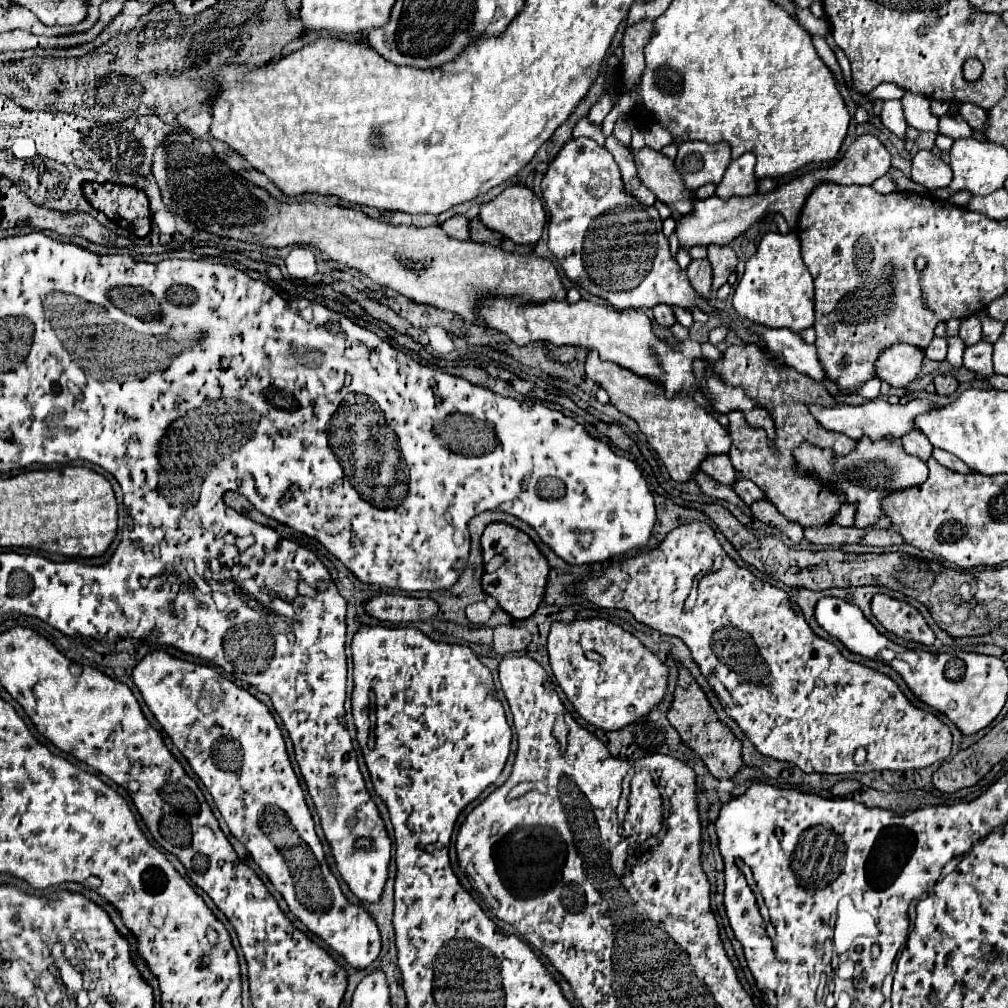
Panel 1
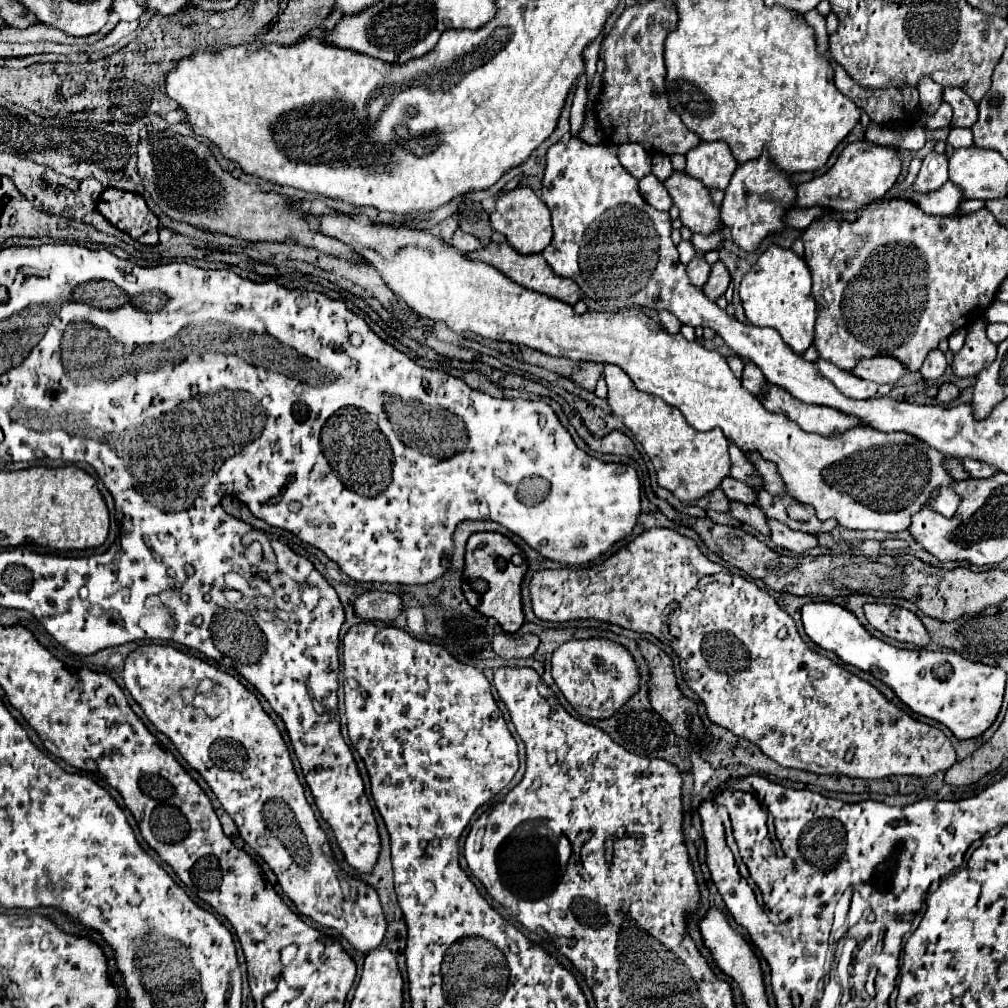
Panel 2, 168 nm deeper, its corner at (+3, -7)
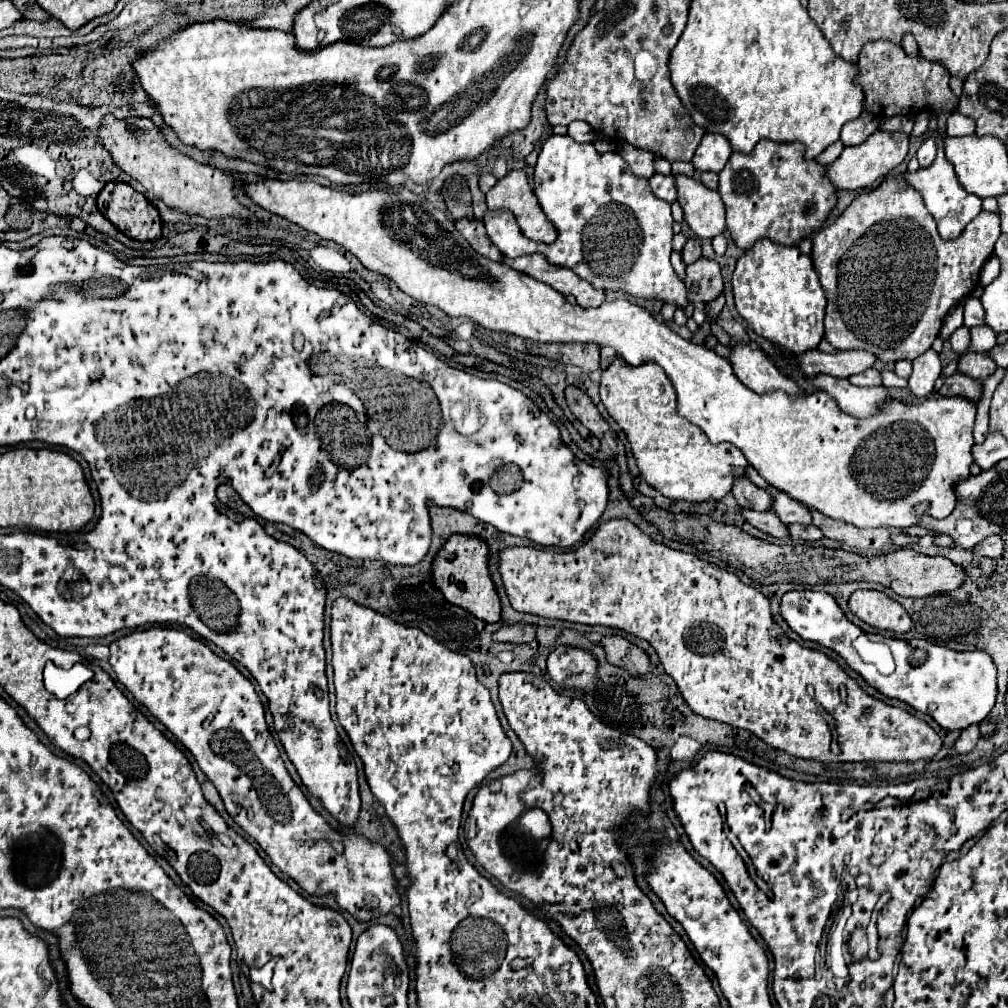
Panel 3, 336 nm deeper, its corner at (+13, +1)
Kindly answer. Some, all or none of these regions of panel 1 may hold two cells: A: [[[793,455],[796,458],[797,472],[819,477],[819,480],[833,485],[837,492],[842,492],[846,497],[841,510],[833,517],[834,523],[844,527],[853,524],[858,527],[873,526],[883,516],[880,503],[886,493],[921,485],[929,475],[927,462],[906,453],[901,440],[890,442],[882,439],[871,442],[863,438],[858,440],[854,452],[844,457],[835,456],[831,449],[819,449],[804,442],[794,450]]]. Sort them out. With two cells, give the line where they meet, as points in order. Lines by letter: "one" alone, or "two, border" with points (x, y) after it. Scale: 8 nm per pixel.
A: two, border (846, 502), (849, 501), (856, 506), (854, 513), (855, 523)

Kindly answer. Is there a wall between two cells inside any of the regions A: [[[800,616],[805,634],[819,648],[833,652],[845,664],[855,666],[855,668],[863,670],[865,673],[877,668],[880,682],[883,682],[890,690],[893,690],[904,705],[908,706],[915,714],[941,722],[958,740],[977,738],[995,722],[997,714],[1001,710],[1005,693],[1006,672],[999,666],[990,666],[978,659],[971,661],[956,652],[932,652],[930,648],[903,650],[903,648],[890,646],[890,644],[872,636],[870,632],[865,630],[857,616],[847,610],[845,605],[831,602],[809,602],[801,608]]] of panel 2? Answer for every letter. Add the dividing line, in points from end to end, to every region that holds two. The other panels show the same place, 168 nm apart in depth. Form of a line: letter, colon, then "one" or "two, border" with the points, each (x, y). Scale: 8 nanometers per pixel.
A: one

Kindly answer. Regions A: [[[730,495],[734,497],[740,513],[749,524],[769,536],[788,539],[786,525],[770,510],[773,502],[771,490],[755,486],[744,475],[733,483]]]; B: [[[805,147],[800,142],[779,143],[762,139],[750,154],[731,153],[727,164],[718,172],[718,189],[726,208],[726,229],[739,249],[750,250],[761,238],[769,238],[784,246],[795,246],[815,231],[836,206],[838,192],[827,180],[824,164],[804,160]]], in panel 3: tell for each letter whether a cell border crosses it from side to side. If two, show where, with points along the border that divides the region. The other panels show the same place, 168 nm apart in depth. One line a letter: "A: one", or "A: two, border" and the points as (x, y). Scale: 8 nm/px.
A: two, border (739, 508), (749, 507), (758, 511), (769, 510)
B: one

